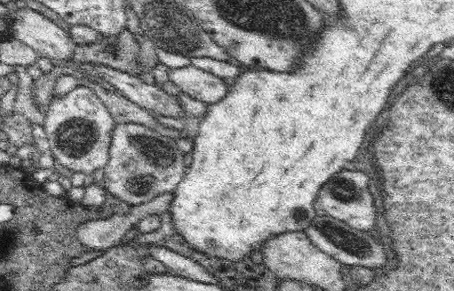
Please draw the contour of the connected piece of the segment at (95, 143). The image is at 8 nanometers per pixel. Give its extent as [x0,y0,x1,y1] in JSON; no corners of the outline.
[45,86,116,175]

